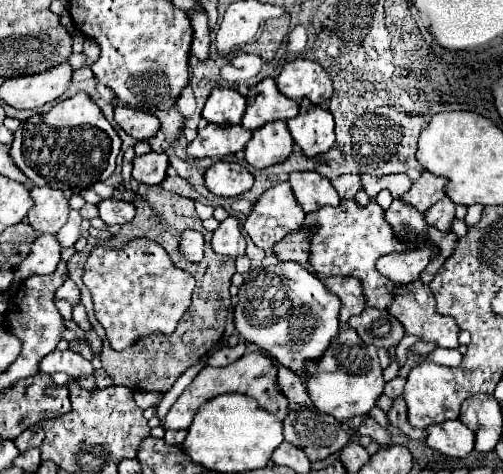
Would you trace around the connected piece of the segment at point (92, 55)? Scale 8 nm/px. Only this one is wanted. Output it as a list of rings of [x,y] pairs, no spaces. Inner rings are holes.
[[[85,39],[85,43],[83,43],[83,53],[87,55],[87,59],[85,59],[85,65],[93,65],[97,59],[99,59],[99,45],[93,41],[93,39]]]

